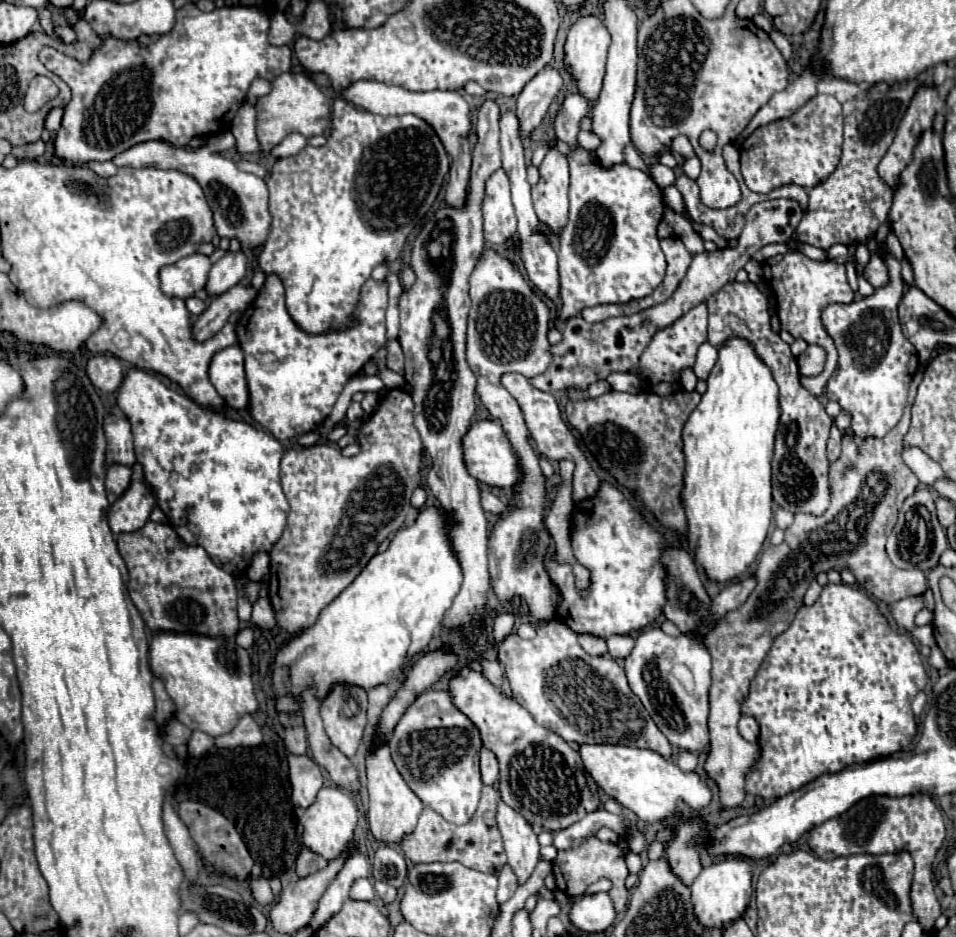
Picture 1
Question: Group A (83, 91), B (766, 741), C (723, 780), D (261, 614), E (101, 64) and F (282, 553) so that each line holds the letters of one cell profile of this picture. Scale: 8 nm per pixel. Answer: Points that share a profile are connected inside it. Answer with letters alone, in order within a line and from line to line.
A E
B
C
D
F

